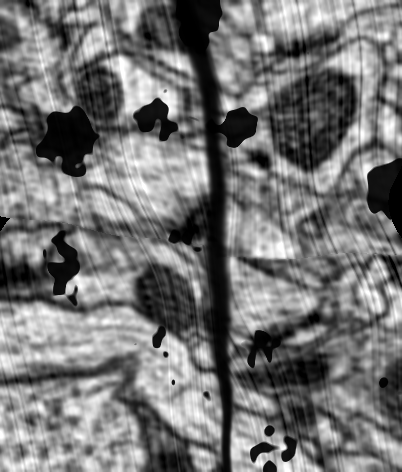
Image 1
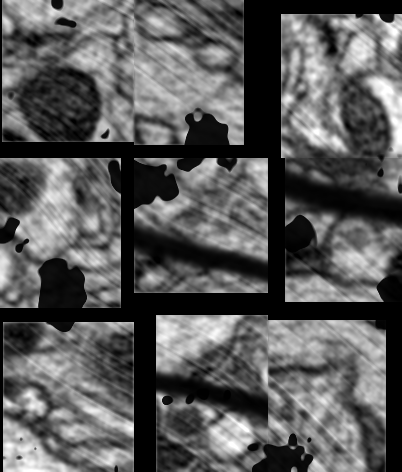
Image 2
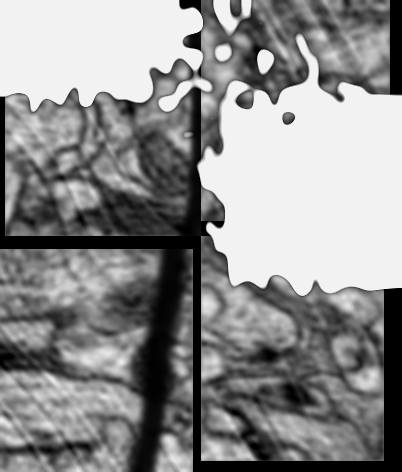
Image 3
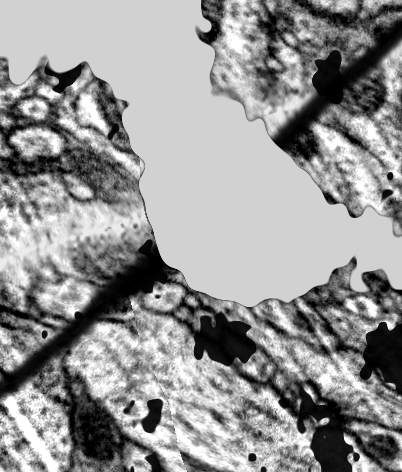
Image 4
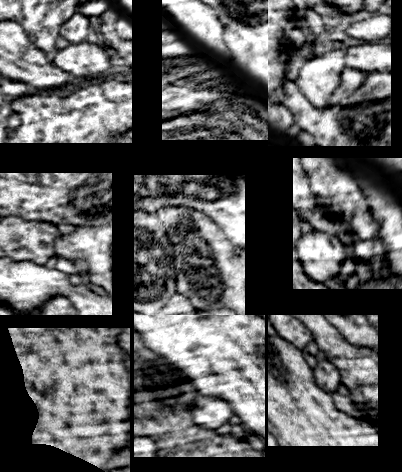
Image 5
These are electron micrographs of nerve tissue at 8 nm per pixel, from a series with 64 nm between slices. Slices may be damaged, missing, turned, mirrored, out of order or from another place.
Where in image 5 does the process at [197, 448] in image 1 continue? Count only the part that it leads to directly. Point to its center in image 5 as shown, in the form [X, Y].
[212, 413]

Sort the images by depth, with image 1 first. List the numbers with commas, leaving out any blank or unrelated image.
1, 2, 3, 4, 5

